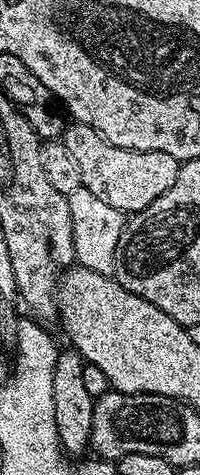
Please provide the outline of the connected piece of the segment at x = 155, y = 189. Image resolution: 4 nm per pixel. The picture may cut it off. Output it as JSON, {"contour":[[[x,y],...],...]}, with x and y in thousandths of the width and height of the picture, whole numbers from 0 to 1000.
{"contour":[[[330,259],[315,301],[395,347],[405,392],[475,408],[475,417],[535,425],[535,434],[575,434],[575,442],[630,451],[705,446],[755,434],[795,408],[835,408],[905,356],[905,345],[855,333],[855,324],[815,324],[795,316],[635,316],[615,307],[575,307],[430,261]]]}

